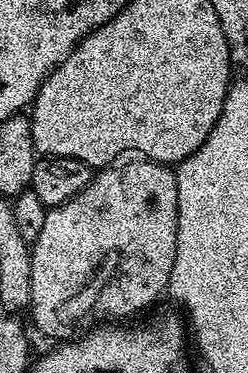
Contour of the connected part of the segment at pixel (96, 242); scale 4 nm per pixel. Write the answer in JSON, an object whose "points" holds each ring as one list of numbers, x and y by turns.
{"points":[[125,160,100,169,75,198,45,213,42,233,30,247,31,298,28,309,34,326,49,338,74,339,95,323,131,316,151,305,168,289,178,232,176,171,154,160,130,160,133,161]]}

